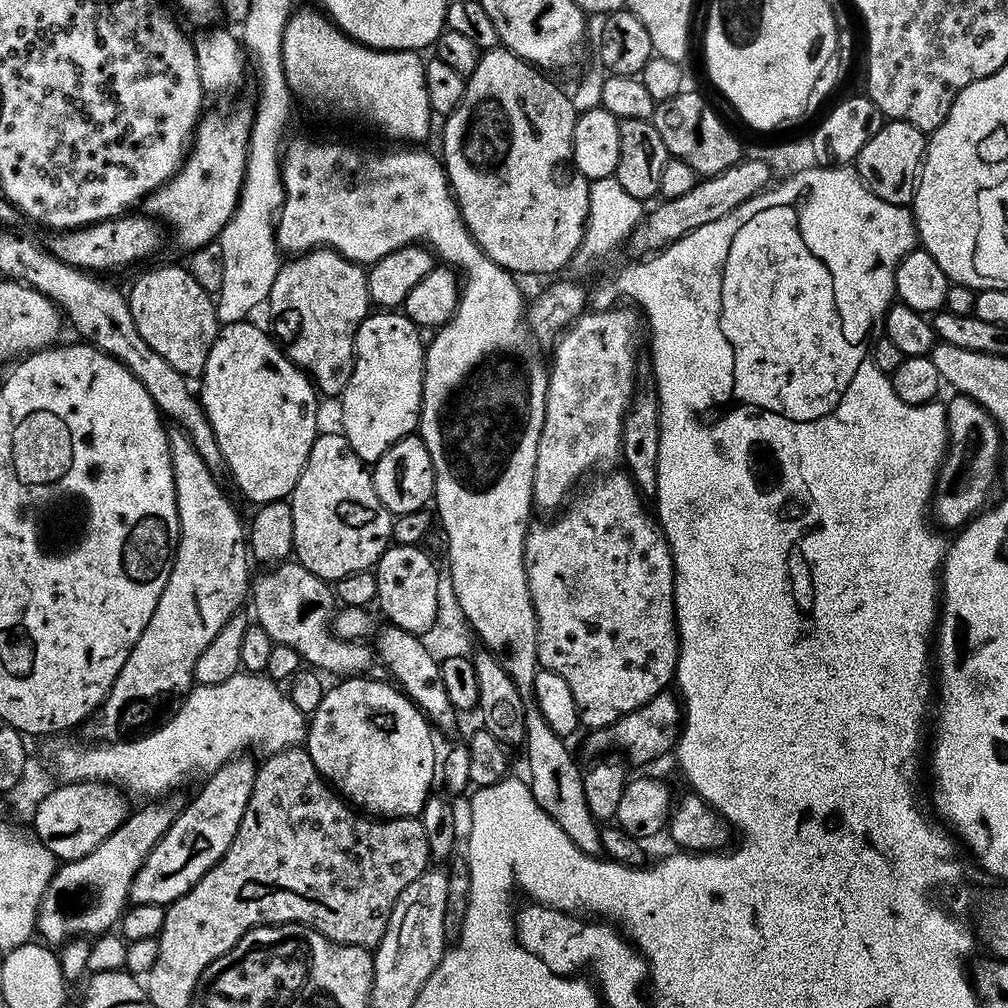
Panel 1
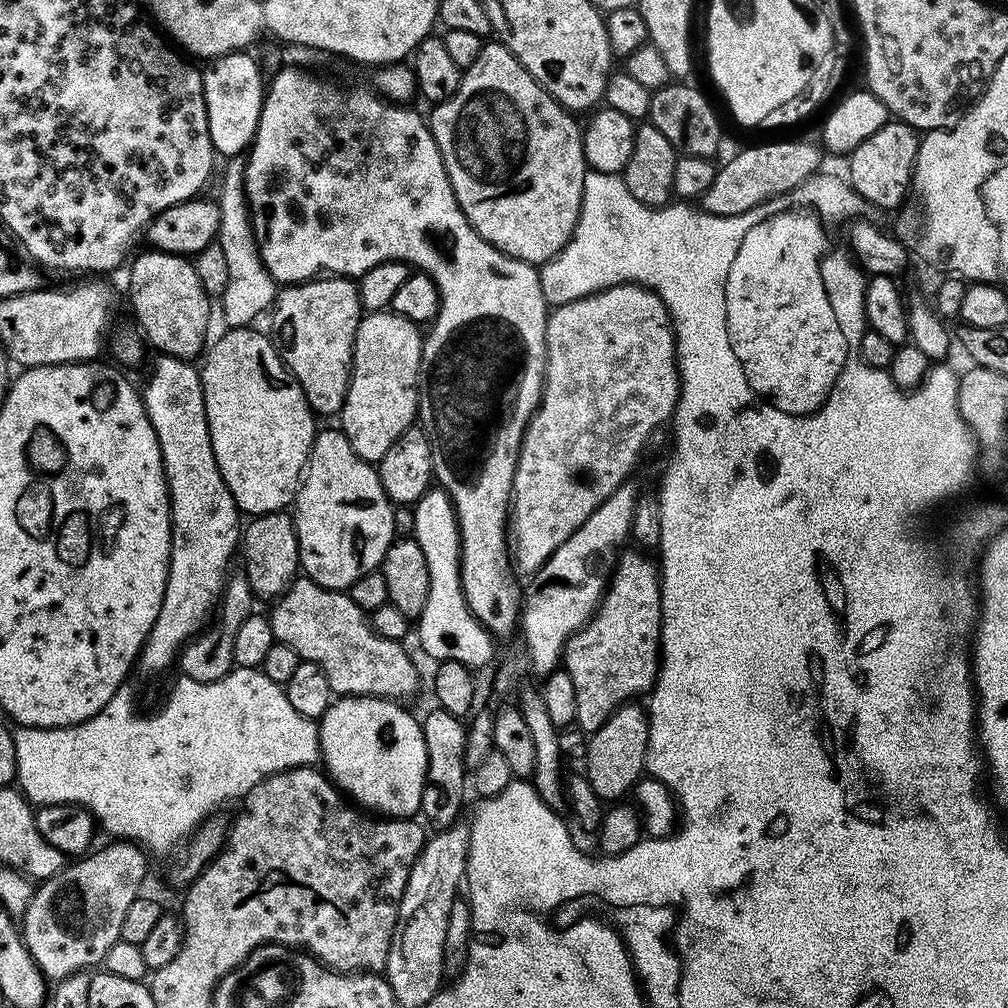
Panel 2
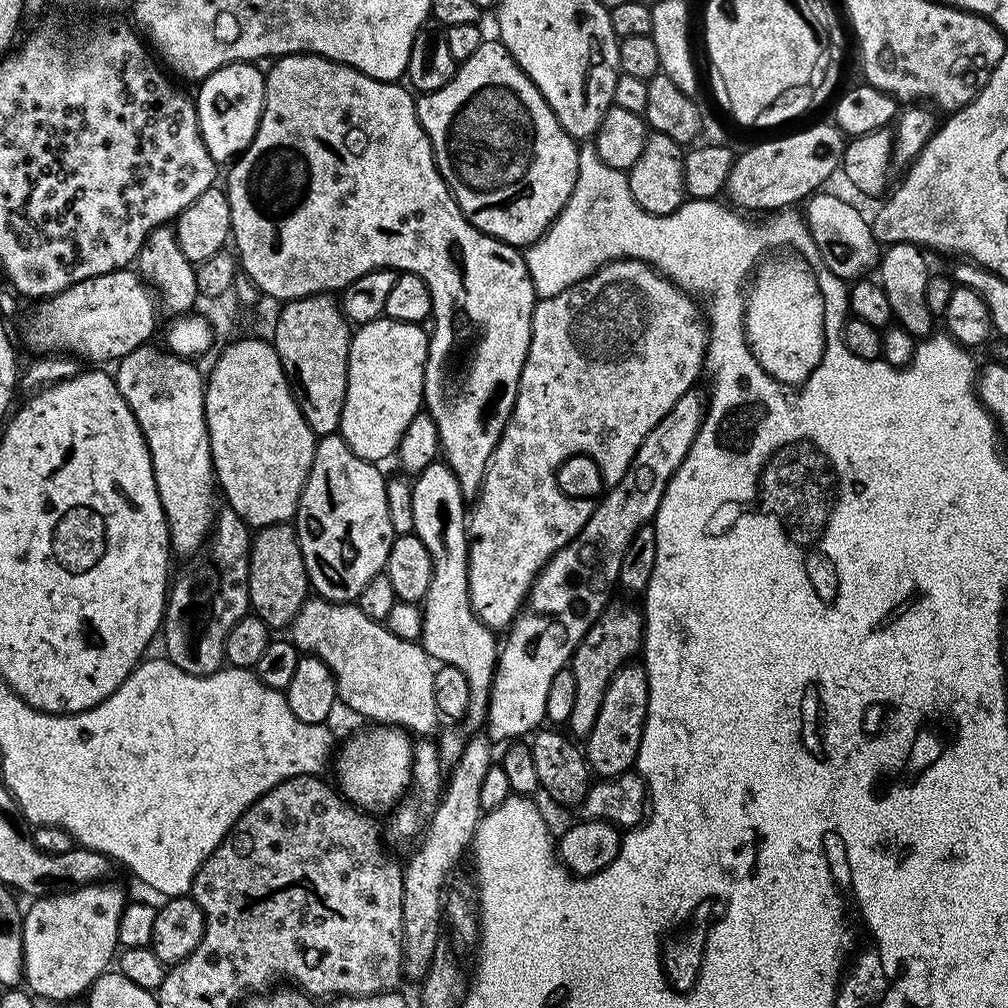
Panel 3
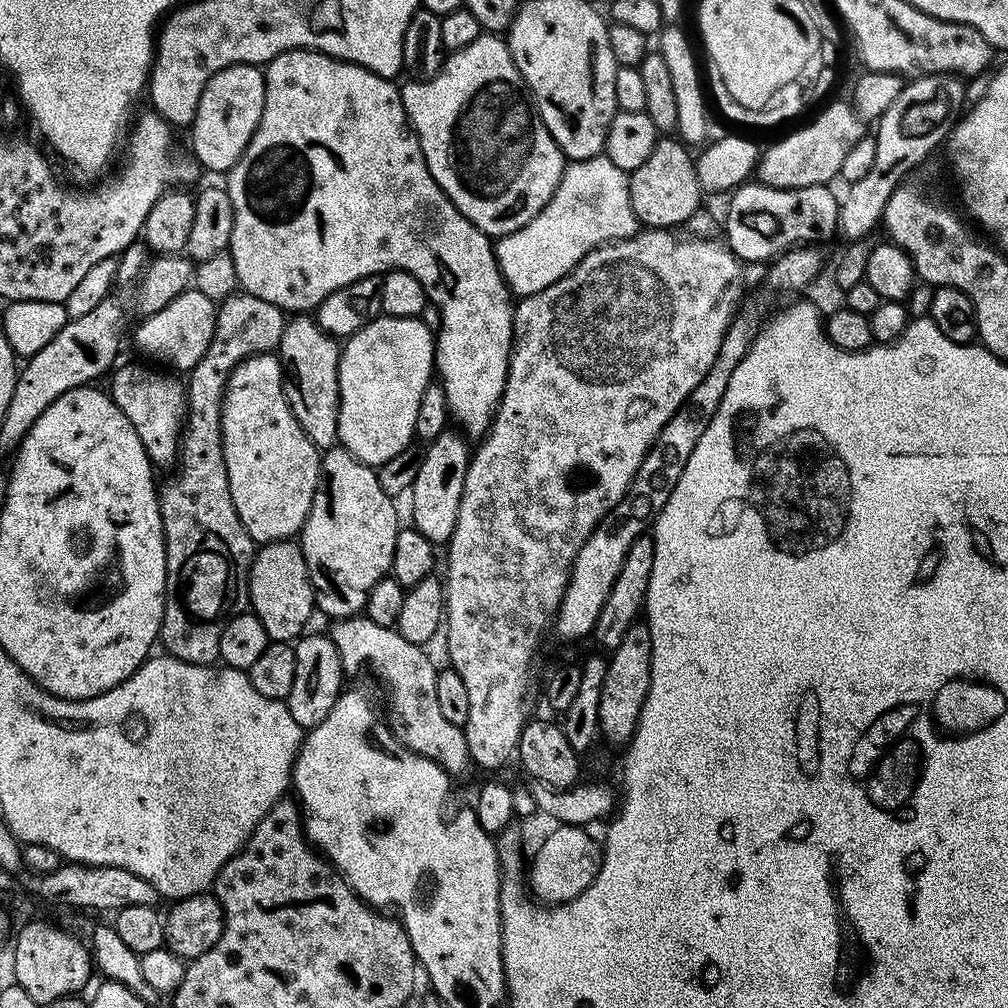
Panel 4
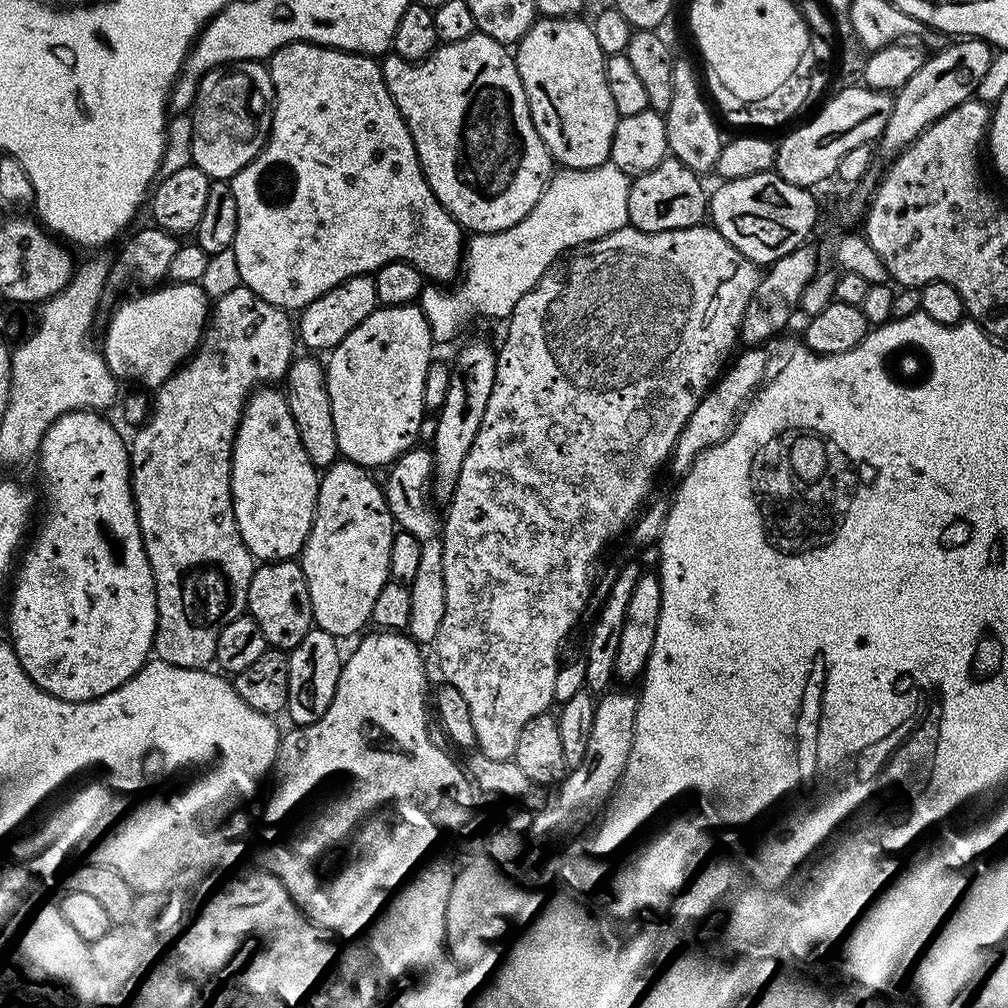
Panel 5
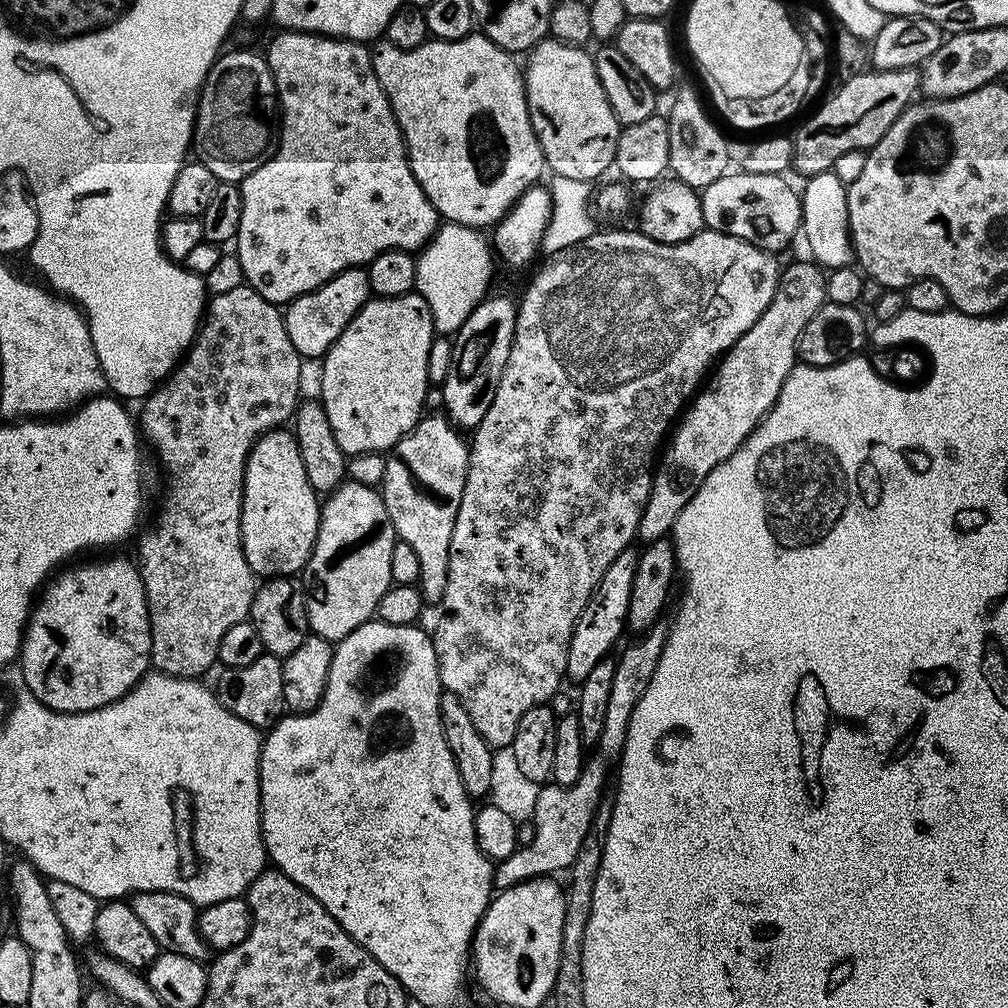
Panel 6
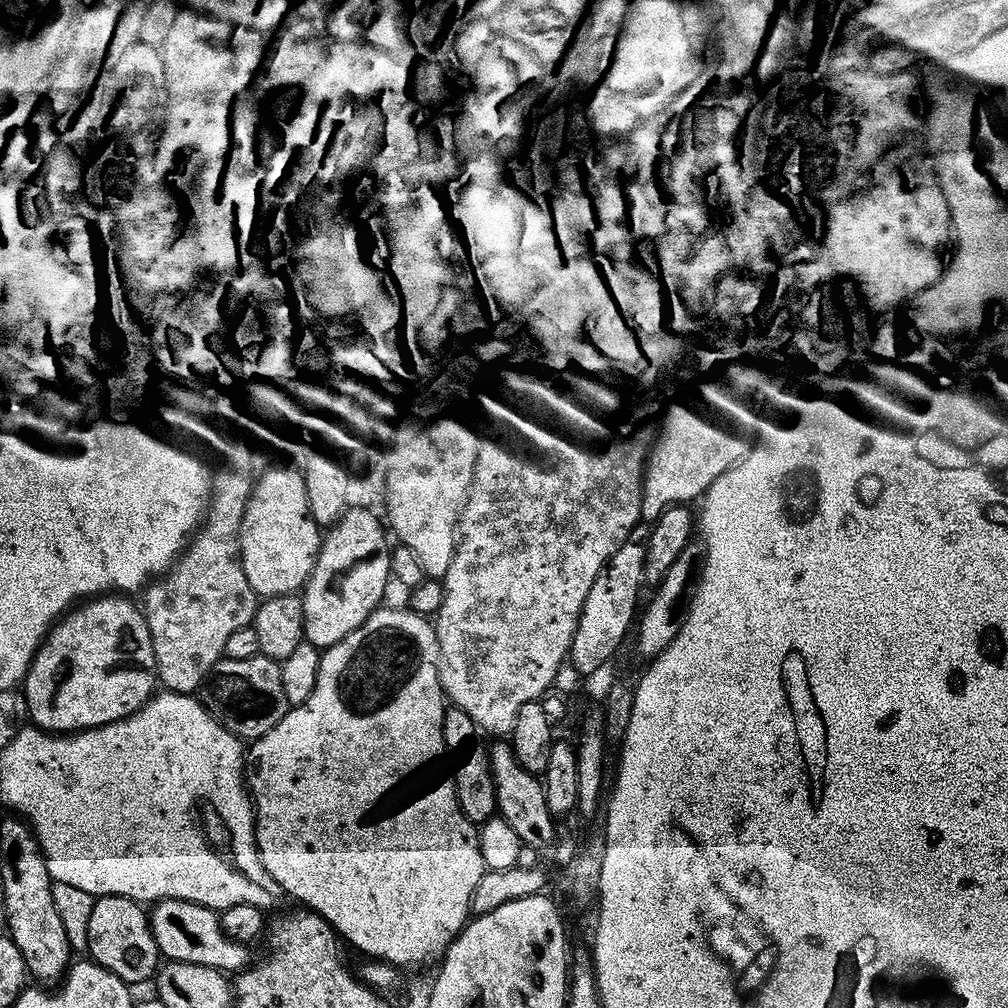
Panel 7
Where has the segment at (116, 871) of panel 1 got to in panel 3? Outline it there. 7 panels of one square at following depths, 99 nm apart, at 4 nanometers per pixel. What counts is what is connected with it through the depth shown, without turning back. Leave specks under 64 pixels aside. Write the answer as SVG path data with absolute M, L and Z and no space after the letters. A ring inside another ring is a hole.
M101 882L99 884L87 884L84 888L74 888L70 892L53 892L50 896L41 896L33 899L32 904L23 913L24 925L22 926L22 950L24 951L24 978L23 983L26 985L27 991L33 997L44 1000L72 1000L75 996L83 997L88 989L92 987L92 983L103 974L109 971L111 962L118 952L120 939L118 938L118 918L122 918L122 910L126 903L124 892L118 885L113 882Z

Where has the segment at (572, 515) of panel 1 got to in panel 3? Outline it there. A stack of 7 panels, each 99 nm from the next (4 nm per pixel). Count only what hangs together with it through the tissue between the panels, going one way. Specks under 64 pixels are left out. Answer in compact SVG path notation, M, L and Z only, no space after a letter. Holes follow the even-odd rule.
M616 604L605 608L596 625L582 638L572 655L570 667L574 674L574 686L578 686L574 697L574 711L566 725L567 731L576 738L587 738L594 726L594 718L602 706L602 698L610 678L621 666L629 663L632 656L641 651L644 643L644 618L639 607Z

